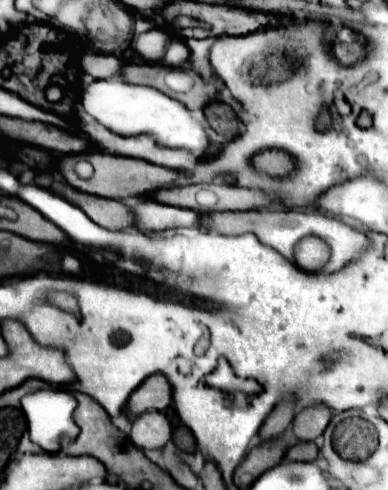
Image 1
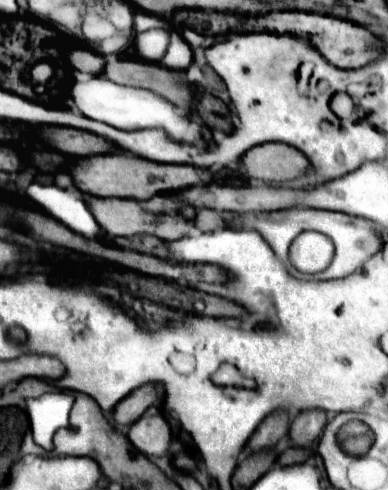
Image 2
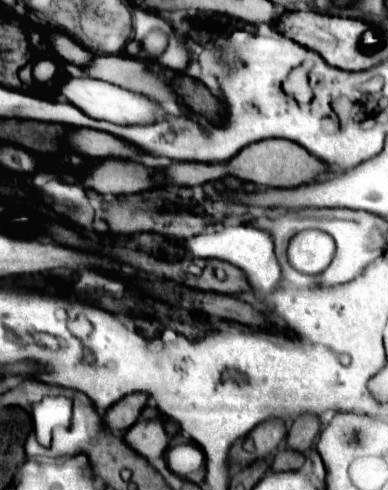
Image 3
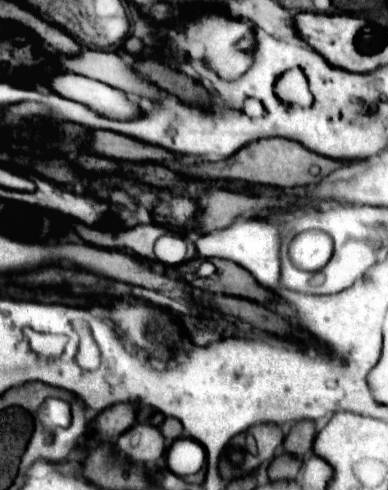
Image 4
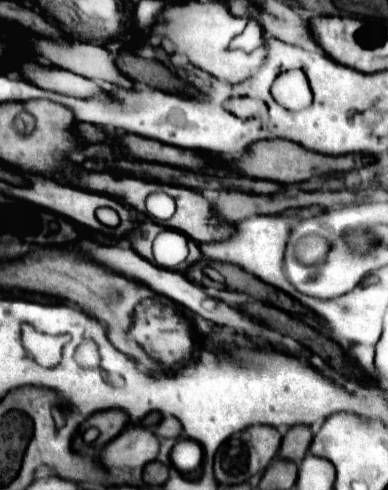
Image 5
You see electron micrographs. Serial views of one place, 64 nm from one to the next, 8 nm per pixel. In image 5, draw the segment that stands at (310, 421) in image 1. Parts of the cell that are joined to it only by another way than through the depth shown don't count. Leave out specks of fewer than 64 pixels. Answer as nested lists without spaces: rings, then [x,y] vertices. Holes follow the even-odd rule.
[[[300,424],[300,426],[292,426],[288,430],[288,434],[282,438],[282,448],[280,448],[280,454],[296,464],[300,464],[300,460],[306,456],[310,444],[312,444],[312,430],[310,426],[306,424]]]

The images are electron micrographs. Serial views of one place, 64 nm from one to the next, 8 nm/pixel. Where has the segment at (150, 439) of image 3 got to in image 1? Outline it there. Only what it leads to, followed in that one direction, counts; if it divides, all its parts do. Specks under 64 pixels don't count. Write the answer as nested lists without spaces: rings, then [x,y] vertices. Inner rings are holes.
[[[148,410],[136,416],[136,420],[132,422],[130,438],[138,448],[162,450],[170,442],[170,434],[172,428],[166,414],[158,410]]]

